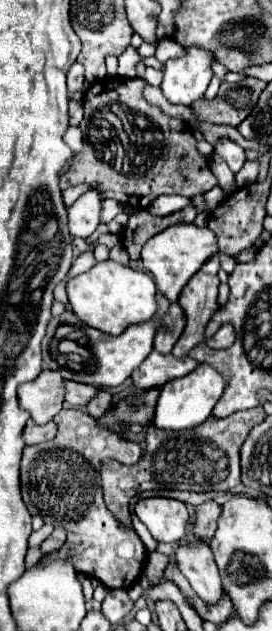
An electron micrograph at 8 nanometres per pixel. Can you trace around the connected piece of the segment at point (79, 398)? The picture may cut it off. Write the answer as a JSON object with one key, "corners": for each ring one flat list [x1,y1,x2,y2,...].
{"corners":[[65,382,65,388,67,388,67,394,65,394,65,400,71,404,71,406,85,406,91,396,97,396,97,388,89,386,89,384,79,384,79,382]]}

